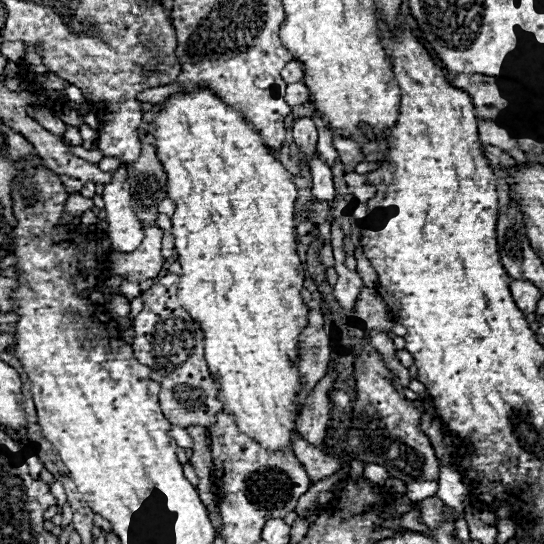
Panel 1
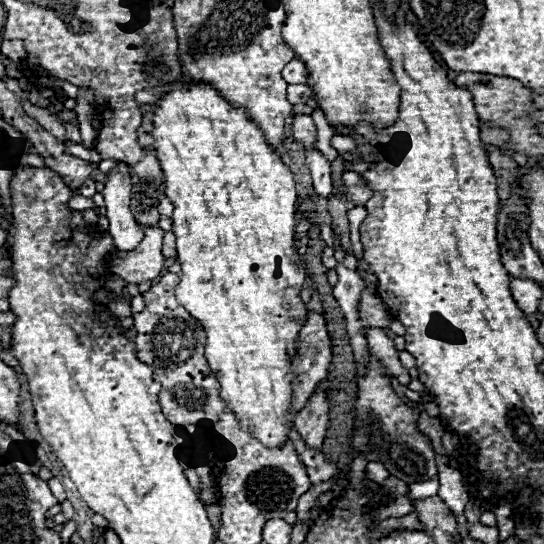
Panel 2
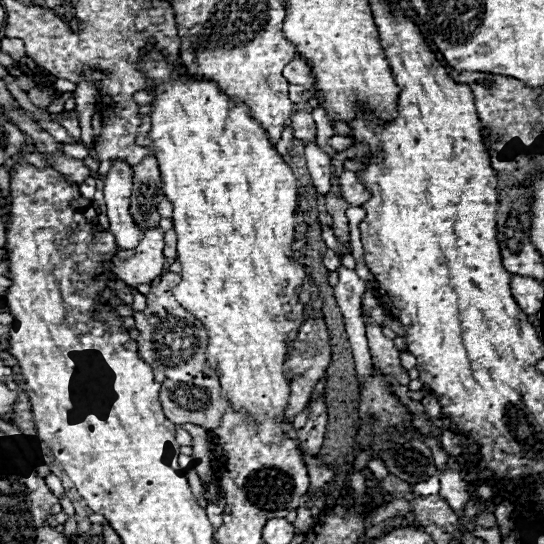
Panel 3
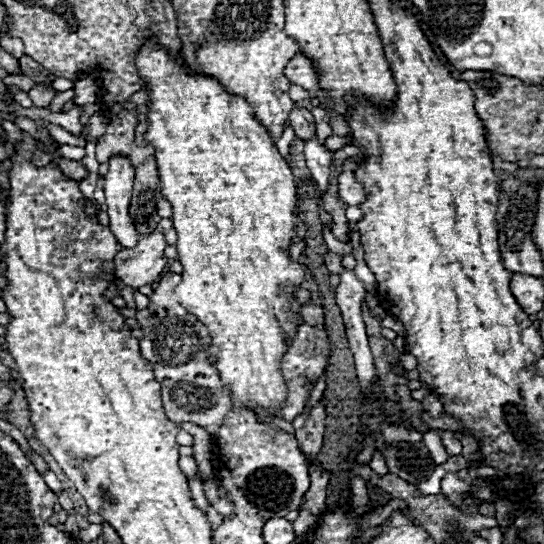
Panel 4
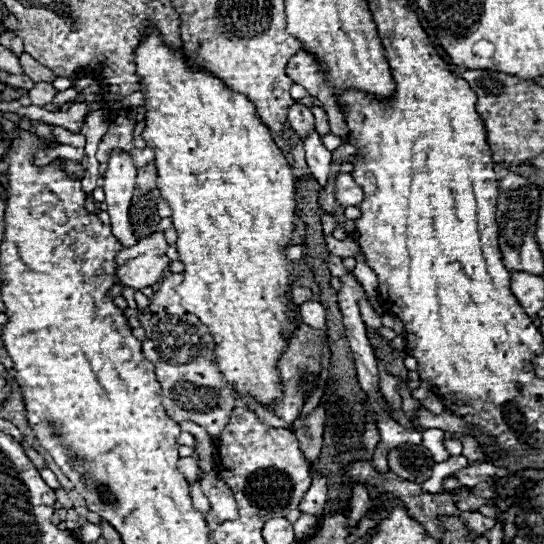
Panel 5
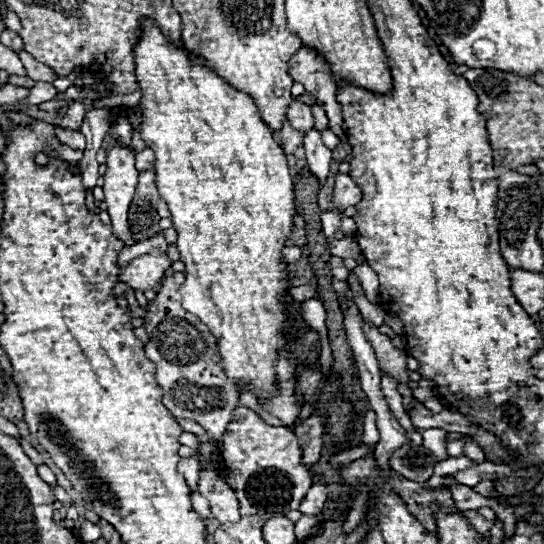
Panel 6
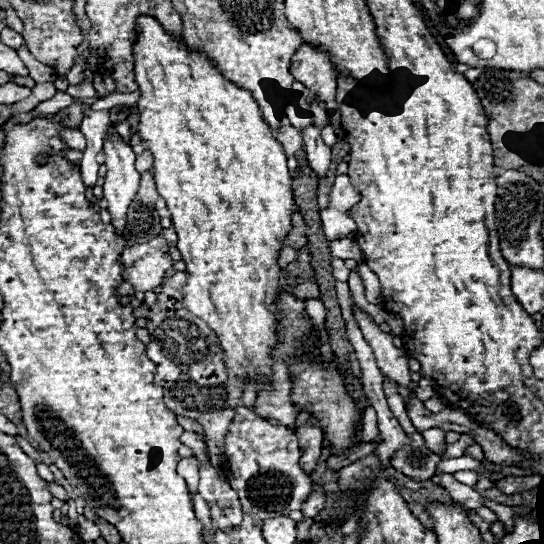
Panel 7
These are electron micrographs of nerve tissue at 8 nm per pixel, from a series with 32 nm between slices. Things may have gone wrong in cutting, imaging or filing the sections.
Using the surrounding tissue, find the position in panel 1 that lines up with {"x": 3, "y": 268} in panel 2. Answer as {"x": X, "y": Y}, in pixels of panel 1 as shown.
{"x": 3, "y": 268}

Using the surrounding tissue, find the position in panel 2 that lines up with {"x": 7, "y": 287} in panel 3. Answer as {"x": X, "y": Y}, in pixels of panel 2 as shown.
{"x": 7, "y": 287}

